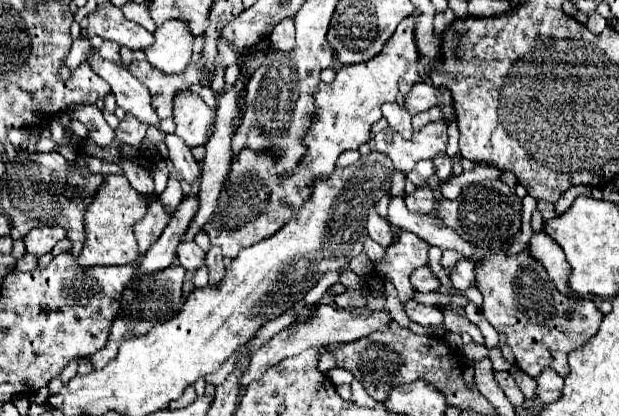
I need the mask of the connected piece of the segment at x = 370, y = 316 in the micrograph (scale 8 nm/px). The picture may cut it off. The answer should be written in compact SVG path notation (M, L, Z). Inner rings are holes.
M321 304L317 308L315 314L311 314L311 318L307 322L299 322L299 324L293 324L289 326L287 330L281 330L279 334L275 334L265 346L261 346L259 350L255 350L251 354L251 360L249 360L249 366L243 370L241 378L239 378L239 388L245 388L249 386L249 382L255 382L257 378L261 378L261 374L281 362L283 358L287 356L295 356L299 352L303 352L305 348L311 348L311 346L327 346L327 344L345 344L345 342L353 342L357 338L363 338L363 336L369 336L371 332L377 332L377 330L389 330L389 324L393 322L391 314L387 310L375 310L375 312L363 312L363 314L351 314L351 310L343 310L343 308L333 308L333 306L327 306L327 304Z

